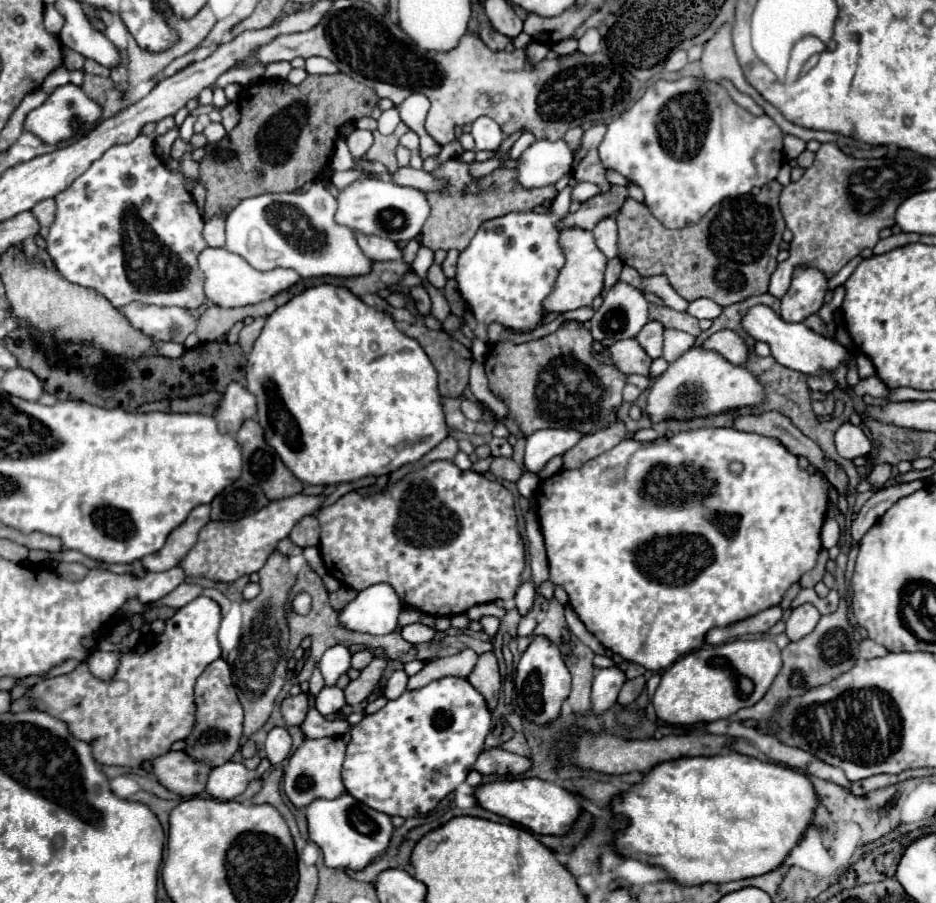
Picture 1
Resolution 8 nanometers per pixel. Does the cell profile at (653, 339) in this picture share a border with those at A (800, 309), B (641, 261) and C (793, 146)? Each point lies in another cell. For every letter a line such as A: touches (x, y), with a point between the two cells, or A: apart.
A: apart
B: apart
C: apart

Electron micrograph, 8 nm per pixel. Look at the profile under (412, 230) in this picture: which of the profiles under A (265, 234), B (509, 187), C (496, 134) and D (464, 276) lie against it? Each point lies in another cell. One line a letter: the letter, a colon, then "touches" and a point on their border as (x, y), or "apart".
A: touches (337, 221)
B: touches (429, 212)
C: apart
D: apart

